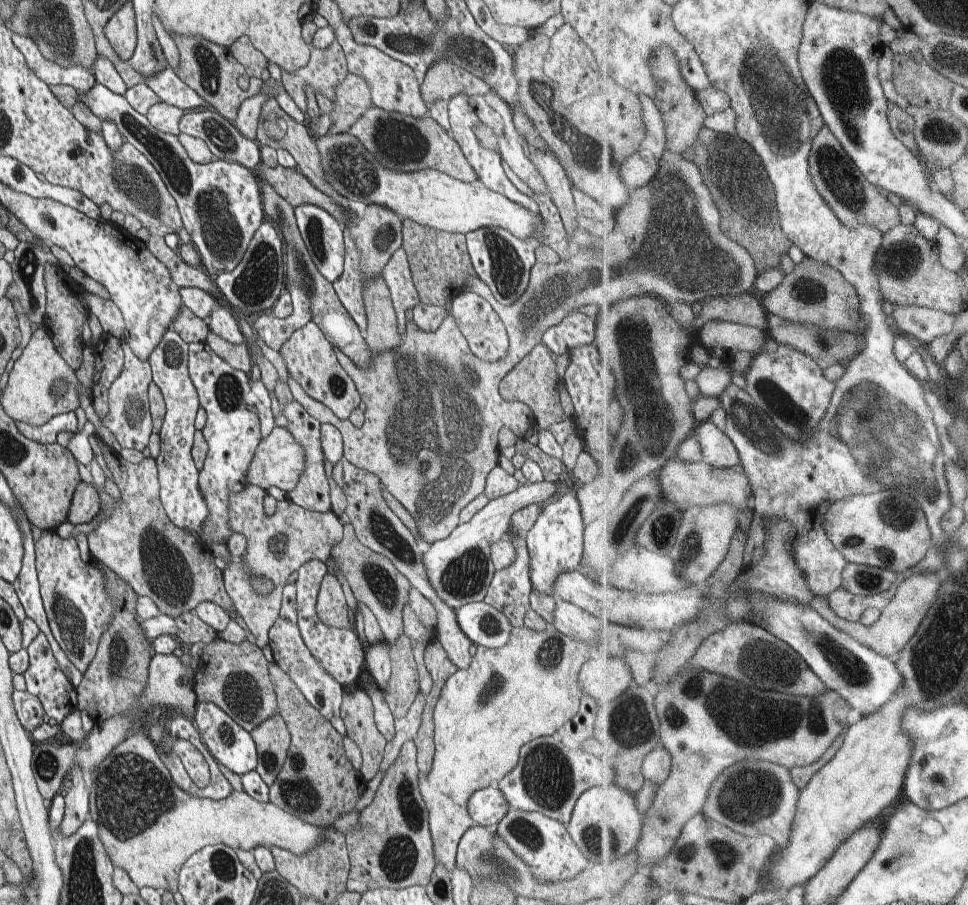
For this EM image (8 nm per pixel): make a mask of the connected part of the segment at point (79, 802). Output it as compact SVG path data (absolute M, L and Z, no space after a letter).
M76 766L69 772L71 787L64 790L65 813L59 830L65 837L72 835L89 818L89 779Z

